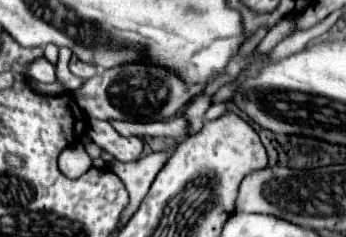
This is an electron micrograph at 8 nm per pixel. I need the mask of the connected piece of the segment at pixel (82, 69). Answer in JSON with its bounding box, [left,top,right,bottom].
[70,57,96,79]

